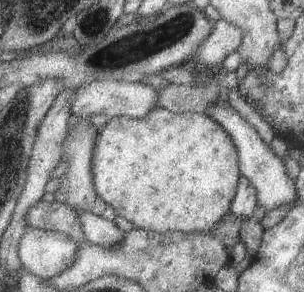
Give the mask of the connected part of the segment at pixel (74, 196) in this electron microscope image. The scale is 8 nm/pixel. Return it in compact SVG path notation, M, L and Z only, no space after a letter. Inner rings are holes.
M78 118L78 121L78 125L68 131L63 142L61 161L66 162L66 170L61 176L62 184L53 193L54 201L64 203L72 208L78 205L82 210L113 221L116 217L115 210L95 193L93 176L90 172L90 159L98 130L89 124L88 118Z

